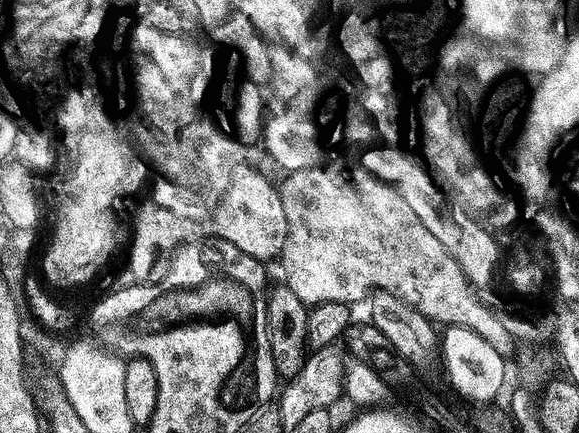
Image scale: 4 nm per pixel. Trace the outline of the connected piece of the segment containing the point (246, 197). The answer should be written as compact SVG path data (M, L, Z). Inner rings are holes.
M238 166L231 189L225 195L225 200L213 212L211 226L218 240L235 245L242 254L257 258L259 262L266 265L272 264L272 259L273 262L280 260L283 249L287 245L287 213L283 209L280 186L276 182L273 184L263 172L256 171L253 167Z

